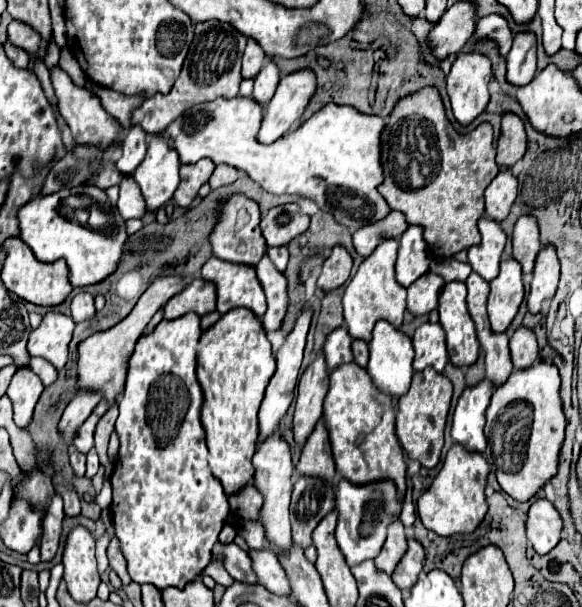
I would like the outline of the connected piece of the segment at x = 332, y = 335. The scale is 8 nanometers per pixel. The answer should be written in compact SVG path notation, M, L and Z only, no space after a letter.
M344 325L332 329L326 335L322 351L324 351L324 359L326 359L328 369L334 369L336 365L342 365L344 361L352 361L350 341L352 341L352 337Z

